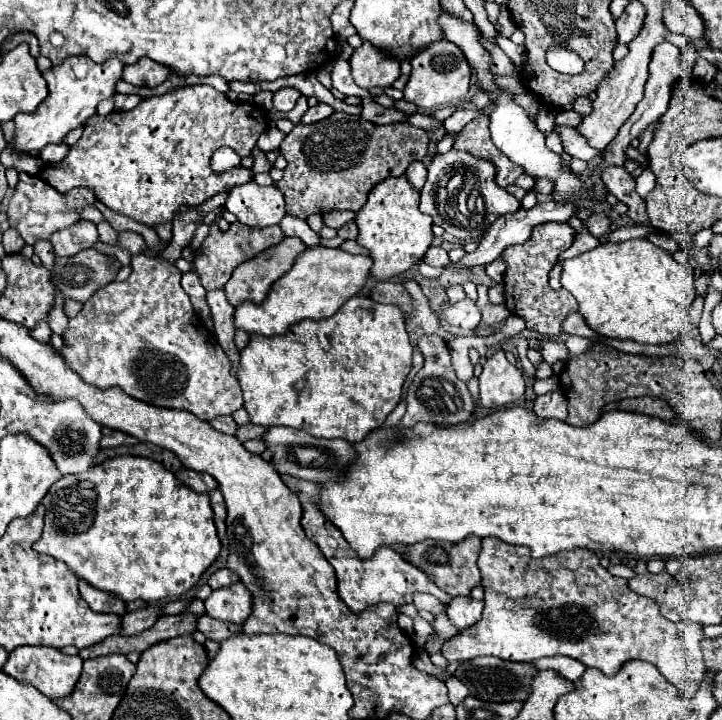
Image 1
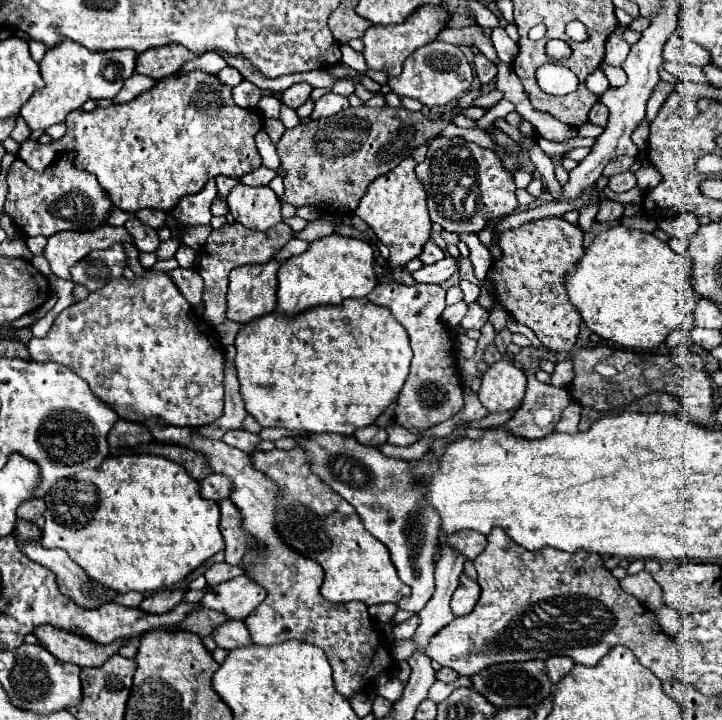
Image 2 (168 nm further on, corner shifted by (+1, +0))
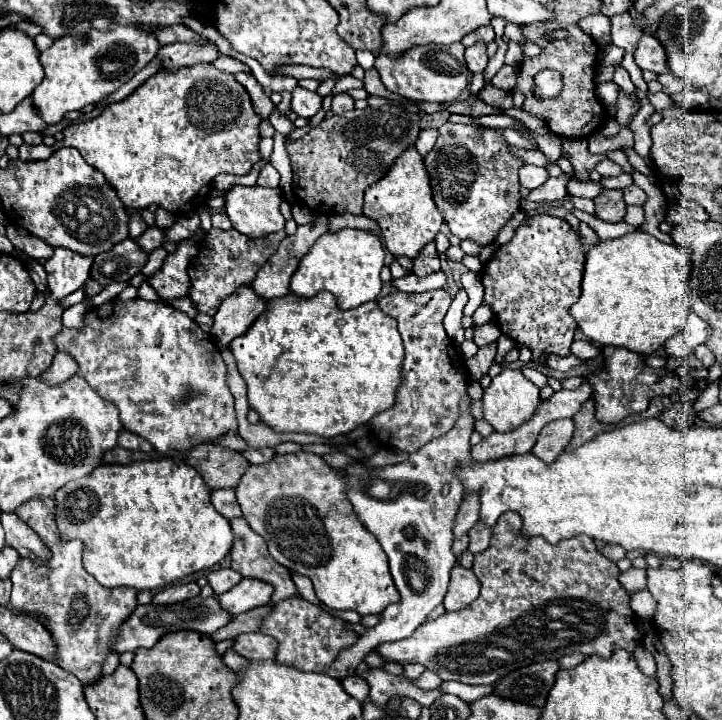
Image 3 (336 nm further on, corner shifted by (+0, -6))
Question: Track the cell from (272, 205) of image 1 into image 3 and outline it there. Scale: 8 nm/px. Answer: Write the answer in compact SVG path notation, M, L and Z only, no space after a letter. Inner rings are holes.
M233 186L225 196L227 216L235 230L249 238L261 238L283 230L285 218L279 212L283 194L279 188Z

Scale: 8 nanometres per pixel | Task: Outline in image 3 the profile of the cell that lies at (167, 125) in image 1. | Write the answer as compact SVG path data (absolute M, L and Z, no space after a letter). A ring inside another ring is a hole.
M195 64L191 68L181 68L179 72L159 70L129 98L109 104L101 116L69 124L65 128L65 138L55 142L55 146L19 146L19 158L47 160L57 148L75 146L89 166L103 172L107 184L117 192L127 210L143 210L157 204L169 212L179 212L191 204L191 212L199 212L217 174L245 176L261 160L259 124L261 118L253 112L247 90L235 82L231 74L219 72L213 64Z

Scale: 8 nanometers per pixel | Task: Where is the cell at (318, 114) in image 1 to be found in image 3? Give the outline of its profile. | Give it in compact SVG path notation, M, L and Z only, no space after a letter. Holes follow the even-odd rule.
M337 94L337 96L333 98L333 104L331 104L331 114L343 114L343 112L355 108L353 104L355 104L355 100L353 100L351 96L347 96L347 94Z

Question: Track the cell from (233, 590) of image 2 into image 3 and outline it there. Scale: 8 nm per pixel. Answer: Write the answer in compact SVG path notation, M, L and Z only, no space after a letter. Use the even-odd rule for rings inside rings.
M243 578L237 586L231 590L223 592L219 598L221 608L225 608L229 614L241 614L259 606L267 606L271 602L273 588L267 582L253 580L253 578Z

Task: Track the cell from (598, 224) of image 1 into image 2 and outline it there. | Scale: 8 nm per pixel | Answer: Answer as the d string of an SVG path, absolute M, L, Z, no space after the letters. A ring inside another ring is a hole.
M600 200L596 220L598 222L616 222L622 218L622 214L624 214L624 204L620 204L616 200Z

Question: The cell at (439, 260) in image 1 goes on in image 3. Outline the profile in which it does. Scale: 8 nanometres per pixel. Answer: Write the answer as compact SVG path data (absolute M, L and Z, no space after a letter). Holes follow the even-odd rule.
M429 242L419 256L413 260L413 274L417 276L427 276L431 272L439 270L439 252L435 248L435 242Z

